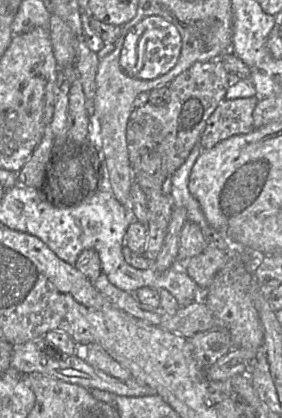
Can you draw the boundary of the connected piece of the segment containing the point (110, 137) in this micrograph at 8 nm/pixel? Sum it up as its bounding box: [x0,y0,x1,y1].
[90,16,181,211]

